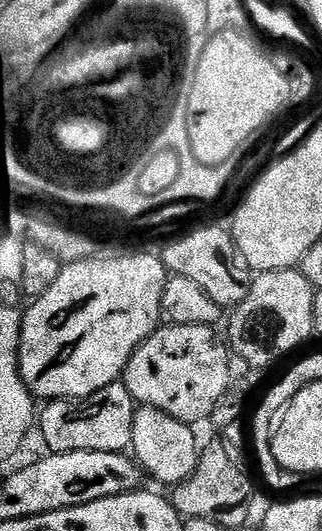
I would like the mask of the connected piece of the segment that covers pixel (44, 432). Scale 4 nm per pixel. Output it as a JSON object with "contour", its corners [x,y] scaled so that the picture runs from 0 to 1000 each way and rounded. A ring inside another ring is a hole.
{"contour":[[[385,721],[332,727],[270,753],[177,753],[137,763],[121,776],[121,814],[155,853],[370,851],[398,853],[413,840],[413,804],[432,763],[407,750]]]}

